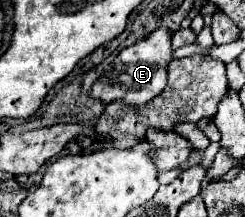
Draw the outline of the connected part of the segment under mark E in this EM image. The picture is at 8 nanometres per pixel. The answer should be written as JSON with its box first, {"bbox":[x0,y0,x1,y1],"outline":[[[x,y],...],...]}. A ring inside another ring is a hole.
{"bbox":[91,28,173,104],"outline":[[[159,28],[151,32],[145,40],[137,42],[135,46],[129,46],[119,52],[117,60],[111,64],[109,72],[103,74],[91,88],[91,96],[99,98],[103,104],[109,104],[113,100],[123,100],[125,104],[147,104],[151,98],[155,98],[167,84],[167,66],[173,60],[173,46],[171,46],[171,30]]]}

